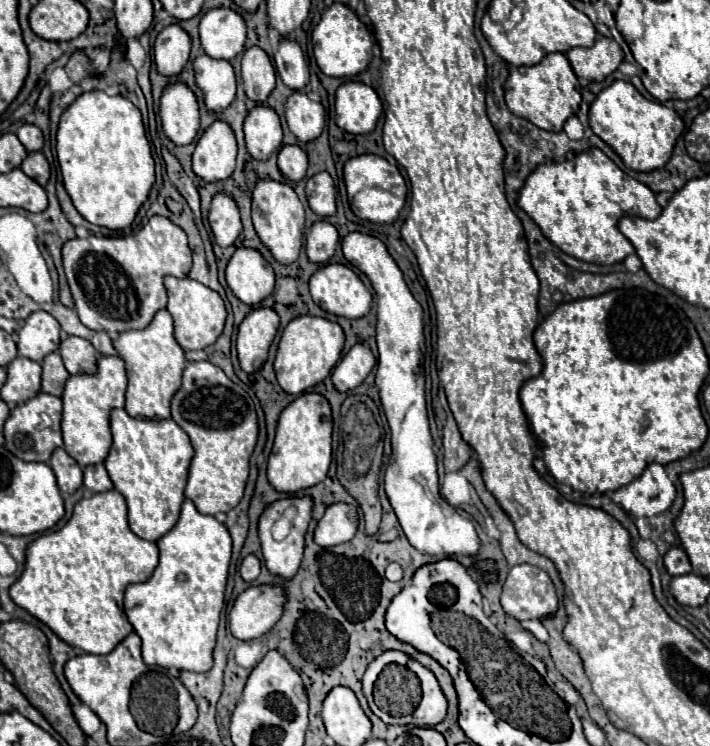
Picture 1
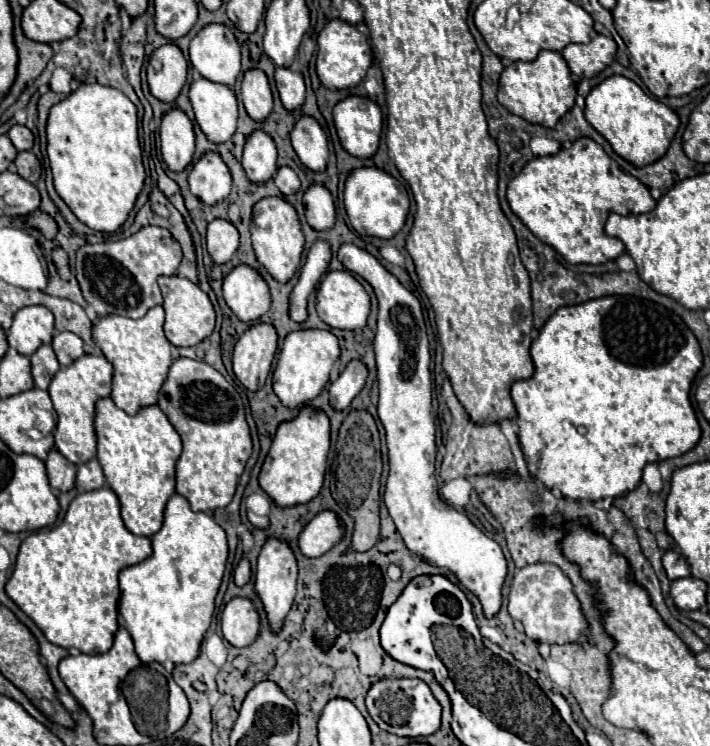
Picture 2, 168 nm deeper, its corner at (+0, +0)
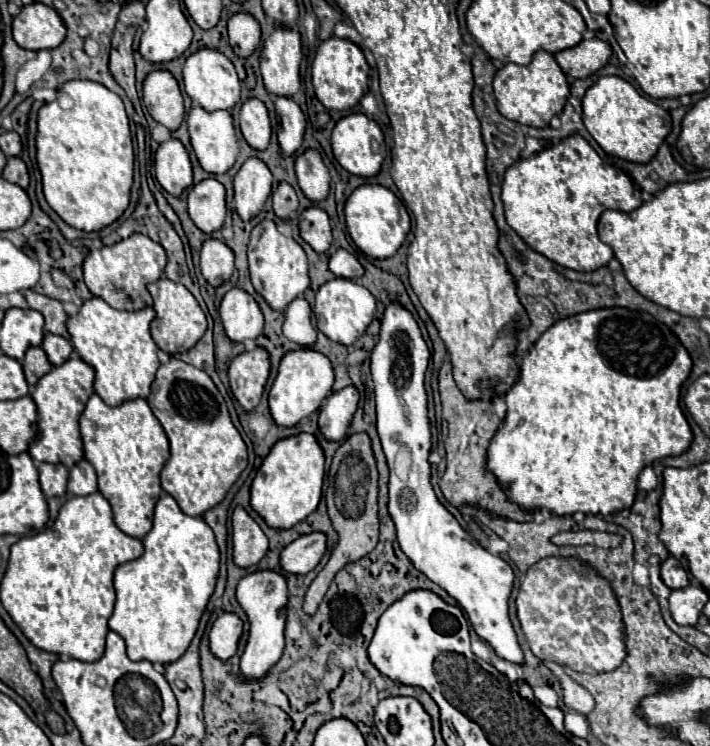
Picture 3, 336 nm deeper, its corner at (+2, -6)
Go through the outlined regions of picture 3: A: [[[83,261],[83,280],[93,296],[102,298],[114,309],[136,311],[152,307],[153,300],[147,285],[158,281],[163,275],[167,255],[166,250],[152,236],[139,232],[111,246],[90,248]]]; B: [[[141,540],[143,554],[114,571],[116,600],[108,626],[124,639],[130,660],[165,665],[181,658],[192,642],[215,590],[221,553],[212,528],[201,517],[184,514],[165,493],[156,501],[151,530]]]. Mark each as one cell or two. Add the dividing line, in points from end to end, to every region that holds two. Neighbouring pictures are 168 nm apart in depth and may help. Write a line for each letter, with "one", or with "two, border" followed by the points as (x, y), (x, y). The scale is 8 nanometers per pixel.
A: one
B: one

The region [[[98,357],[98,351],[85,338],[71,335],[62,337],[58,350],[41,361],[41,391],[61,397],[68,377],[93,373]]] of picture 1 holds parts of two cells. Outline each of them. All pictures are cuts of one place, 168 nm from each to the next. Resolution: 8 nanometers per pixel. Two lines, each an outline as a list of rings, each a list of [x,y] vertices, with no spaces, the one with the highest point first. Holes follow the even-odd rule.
[[[64,336],[57,351],[70,375],[95,371],[99,353],[85,338]]]
[[[58,351],[51,352],[41,361],[41,391],[52,396],[62,396],[64,384],[70,373],[66,370]]]

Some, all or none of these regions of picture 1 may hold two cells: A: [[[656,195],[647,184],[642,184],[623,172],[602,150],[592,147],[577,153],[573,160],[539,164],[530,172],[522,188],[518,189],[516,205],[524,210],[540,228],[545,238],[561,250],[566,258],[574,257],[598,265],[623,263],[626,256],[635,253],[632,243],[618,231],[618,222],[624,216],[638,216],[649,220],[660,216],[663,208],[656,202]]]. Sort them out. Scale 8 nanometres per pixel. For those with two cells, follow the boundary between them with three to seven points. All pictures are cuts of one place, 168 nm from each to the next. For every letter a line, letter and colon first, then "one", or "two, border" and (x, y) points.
A: one

